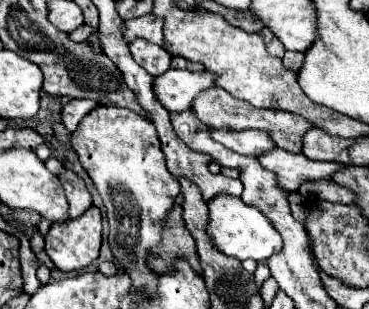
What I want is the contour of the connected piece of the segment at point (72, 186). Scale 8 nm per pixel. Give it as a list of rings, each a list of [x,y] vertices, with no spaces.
[[[64,168],[60,174],[58,174],[60,182],[62,182],[62,188],[66,192],[66,200],[68,200],[68,216],[70,218],[78,218],[82,216],[90,206],[92,206],[92,196],[84,184],[84,180],[74,174],[72,170]]]

